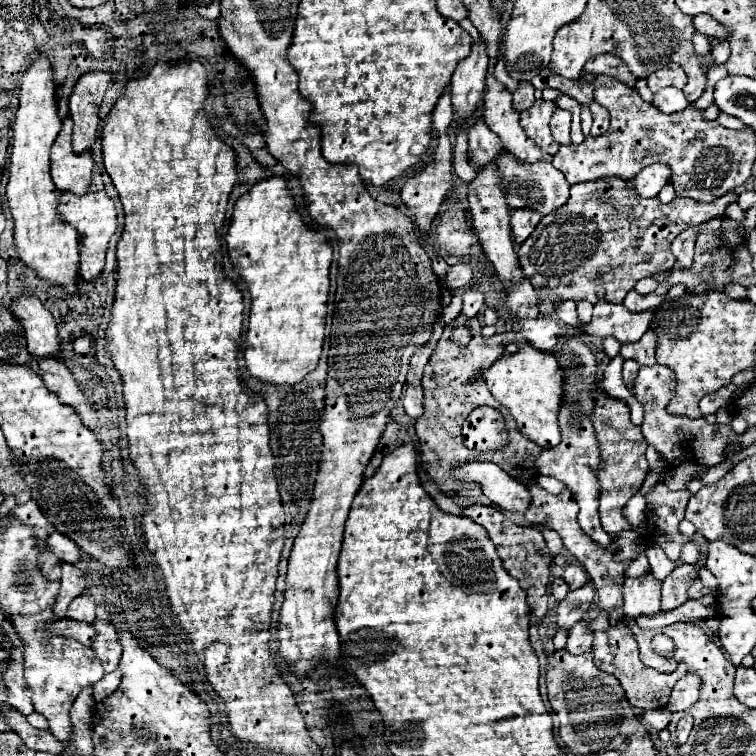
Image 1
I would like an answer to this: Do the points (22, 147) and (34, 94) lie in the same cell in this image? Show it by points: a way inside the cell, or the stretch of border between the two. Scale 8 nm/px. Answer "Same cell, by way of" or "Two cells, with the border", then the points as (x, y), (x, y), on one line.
Same cell, by way of (29, 151)

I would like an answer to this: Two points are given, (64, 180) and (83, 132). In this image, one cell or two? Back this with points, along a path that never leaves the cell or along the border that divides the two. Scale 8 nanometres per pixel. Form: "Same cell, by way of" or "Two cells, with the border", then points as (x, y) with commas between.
Two cells, with the border (69, 116), (72, 118), (73, 121), (72, 145), (74, 153), (84, 154), (86, 151), (90, 152)

